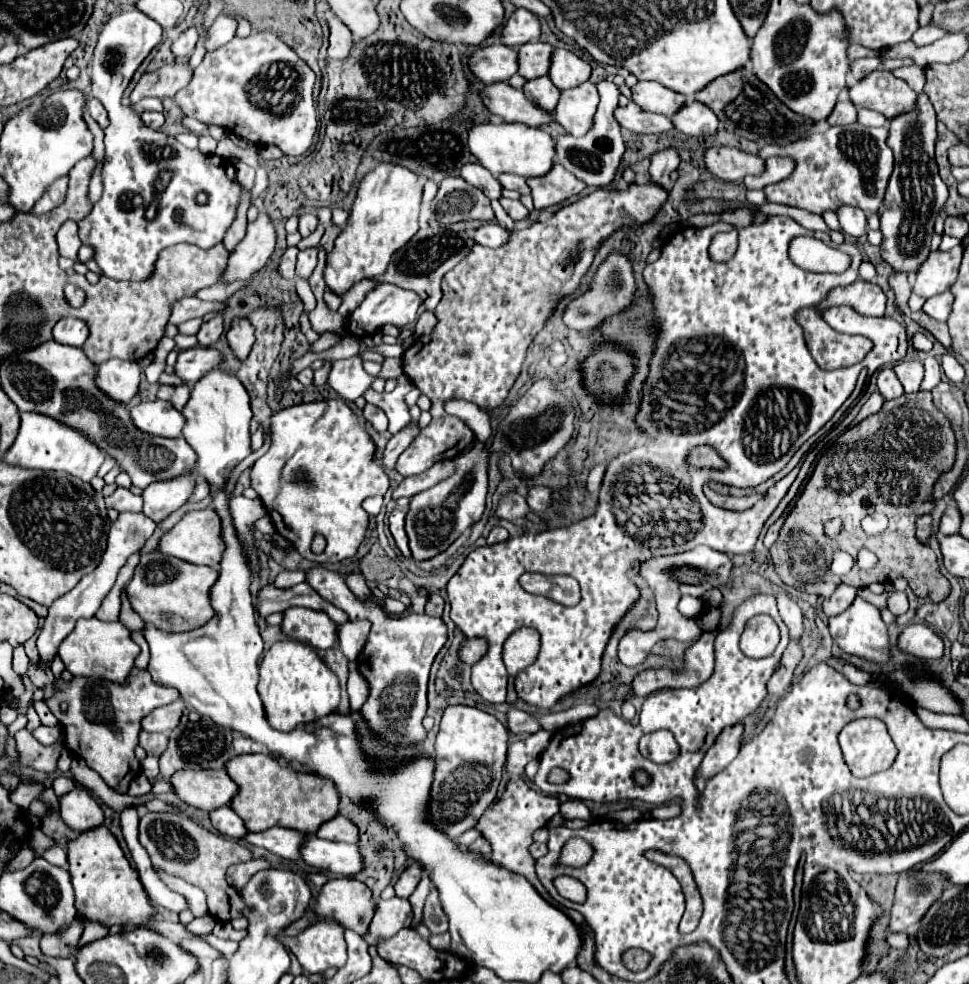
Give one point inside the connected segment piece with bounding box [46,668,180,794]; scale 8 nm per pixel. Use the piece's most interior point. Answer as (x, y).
(101, 726)

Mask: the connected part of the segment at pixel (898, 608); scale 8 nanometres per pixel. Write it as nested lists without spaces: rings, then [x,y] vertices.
[[[892,586],[888,588],[888,610],[896,616],[904,614],[908,610],[908,596],[906,592],[900,592],[900,590],[894,590]]]

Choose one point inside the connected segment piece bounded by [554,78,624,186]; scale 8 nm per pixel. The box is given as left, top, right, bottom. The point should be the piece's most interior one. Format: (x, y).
(593, 158)

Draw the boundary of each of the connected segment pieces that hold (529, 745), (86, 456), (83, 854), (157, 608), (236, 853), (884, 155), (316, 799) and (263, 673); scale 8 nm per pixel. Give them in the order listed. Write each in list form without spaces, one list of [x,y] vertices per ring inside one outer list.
[[[538,730],[538,732],[530,734],[526,740],[514,742],[508,746],[508,758],[506,758],[506,766],[504,766],[504,770],[508,774],[506,788],[498,796],[498,800],[490,808],[486,808],[486,812],[480,816],[478,824],[474,826],[474,830],[478,830],[480,836],[484,836],[492,846],[490,860],[502,868],[510,868],[512,872],[522,874],[532,886],[540,886],[540,882],[536,878],[534,858],[528,852],[528,846],[532,844],[532,834],[538,828],[544,828],[546,822],[558,814],[560,800],[558,800],[558,796],[550,796],[550,794],[532,790],[524,780],[524,766],[544,752],[551,735],[545,730]]]
[[[22,412],[20,414],[22,424],[16,442],[12,448],[4,454],[4,460],[8,464],[18,464],[22,468],[40,468],[40,470],[62,470],[70,476],[78,476],[84,482],[90,482],[102,462],[106,460],[106,454],[84,434],[76,428],[70,428],[68,424],[62,424],[60,420],[36,414],[36,412]]]
[[[106,826],[78,834],[68,842],[68,864],[76,892],[76,910],[80,920],[98,920],[100,924],[120,924],[126,932],[144,926],[156,916],[156,906],[148,898],[136,868],[126,860],[118,840]]]
[[[152,552],[152,554],[144,554],[142,556],[142,562],[136,566],[134,570],[134,576],[130,580],[130,584],[126,586],[126,596],[134,608],[136,614],[142,616],[142,620],[158,630],[164,630],[164,632],[184,632],[184,630],[194,630],[202,624],[206,624],[212,616],[214,616],[214,610],[210,608],[210,588],[212,584],[216,582],[218,578],[218,572],[210,566],[196,566],[196,564],[188,564],[188,562],[182,562],[178,558],[170,558],[170,556],[164,556],[160,552]]]
[[[148,812],[140,818],[140,844],[146,848],[152,866],[174,874],[206,892],[210,916],[230,922],[242,916],[246,904],[236,888],[226,882],[226,870],[236,862],[252,860],[252,852],[236,840],[222,838],[198,826],[194,820],[174,812]]]
[[[854,122],[848,126],[832,126],[822,134],[810,134],[808,138],[788,146],[764,146],[760,150],[762,158],[776,154],[792,156],[796,160],[796,170],[786,180],[764,188],[768,202],[798,206],[814,214],[836,210],[844,204],[878,212],[886,192],[886,180],[890,178],[894,166],[894,154],[886,144],[888,134],[888,126],[866,128]]]
[[[242,754],[226,762],[228,776],[238,784],[238,796],[230,802],[230,808],[242,818],[250,832],[262,832],[272,826],[284,826],[306,834],[316,834],[322,822],[330,820],[338,812],[338,792],[330,778],[296,772],[290,766],[280,766],[270,754]]]
[[[276,642],[262,658],[258,694],[264,702],[264,712],[272,728],[292,732],[300,724],[316,722],[336,710],[340,702],[340,684],[334,672],[316,656],[316,652],[300,642]]]

